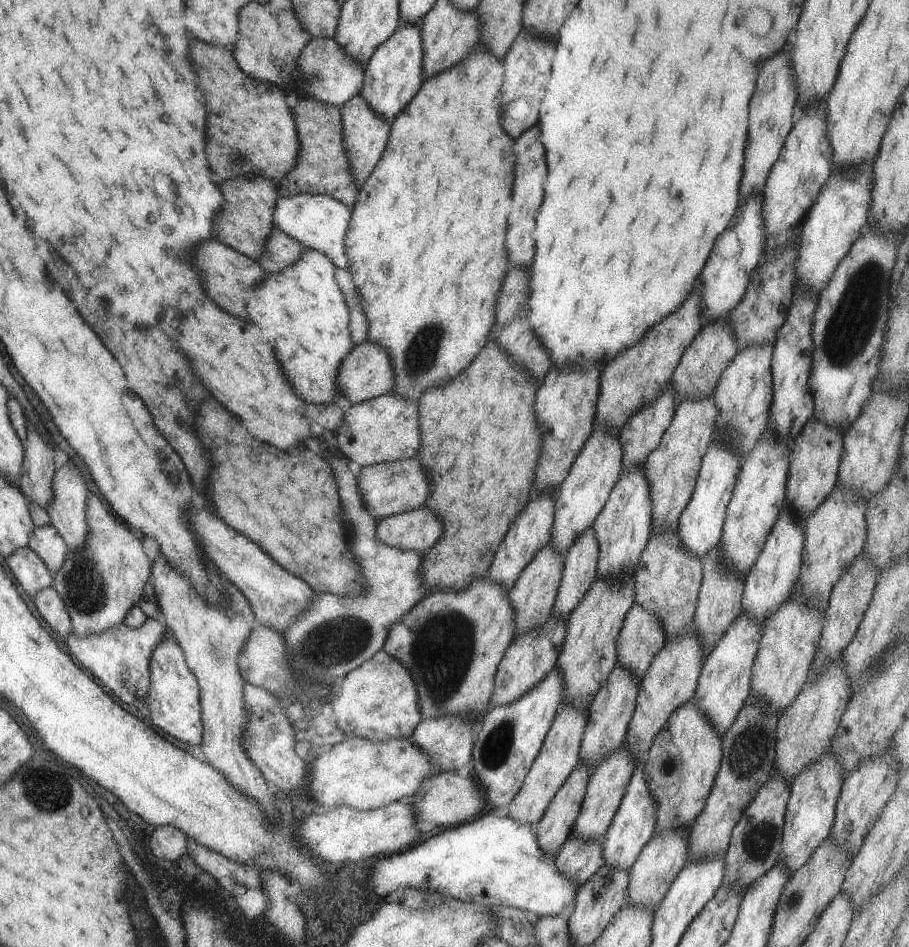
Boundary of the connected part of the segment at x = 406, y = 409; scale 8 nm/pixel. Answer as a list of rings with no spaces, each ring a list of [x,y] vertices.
[[[391,391],[365,399],[343,413],[340,426],[329,436],[336,438],[336,446],[345,460],[351,460],[351,464],[357,466],[409,459],[419,448],[418,403],[398,397]]]

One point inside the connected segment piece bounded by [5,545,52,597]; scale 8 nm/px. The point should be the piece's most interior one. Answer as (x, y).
(28, 569)

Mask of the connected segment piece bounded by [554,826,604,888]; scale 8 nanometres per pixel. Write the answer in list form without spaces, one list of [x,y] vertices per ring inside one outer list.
[[[573,826],[563,846],[554,856],[556,871],[560,875],[574,879],[574,883],[579,888],[604,864],[601,845],[601,840],[584,841],[577,838]]]

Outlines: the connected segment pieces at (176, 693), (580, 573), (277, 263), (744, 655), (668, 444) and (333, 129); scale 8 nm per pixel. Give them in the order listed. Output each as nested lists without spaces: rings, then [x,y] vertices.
[[[165,628],[165,636],[151,649],[149,657],[149,684],[144,696],[148,717],[163,734],[193,746],[196,751],[203,732],[198,684],[187,668],[183,651]]]
[[[587,527],[563,554],[561,578],[552,604],[552,616],[567,618],[596,578],[599,556],[594,530]]]
[[[273,228],[269,231],[257,262],[267,274],[279,272],[287,265],[294,263],[300,252],[305,249],[296,240],[287,236],[283,231]]]
[[[741,612],[733,619],[716,645],[704,655],[692,698],[700,714],[708,720],[712,730],[719,736],[733,724],[739,709],[750,696],[750,670],[759,646],[760,629],[761,626]]]
[[[713,395],[703,399],[681,399],[659,444],[647,455],[644,477],[651,501],[651,532],[675,531],[678,518],[692,495],[700,462],[715,430],[716,408]]]
[[[298,97],[295,105],[290,107],[298,139],[298,153],[290,171],[287,171],[278,183],[274,183],[277,197],[290,197],[301,193],[327,195],[351,209],[359,187],[350,175],[344,155],[340,109],[309,97]]]

